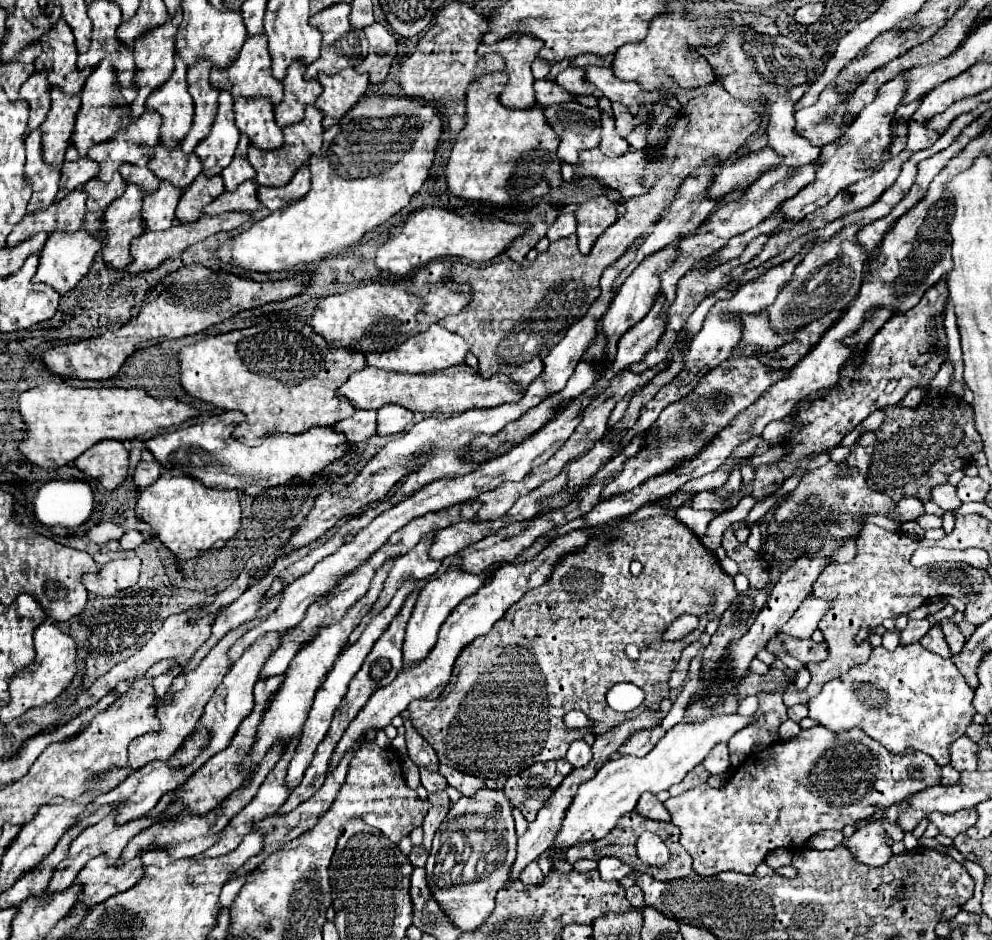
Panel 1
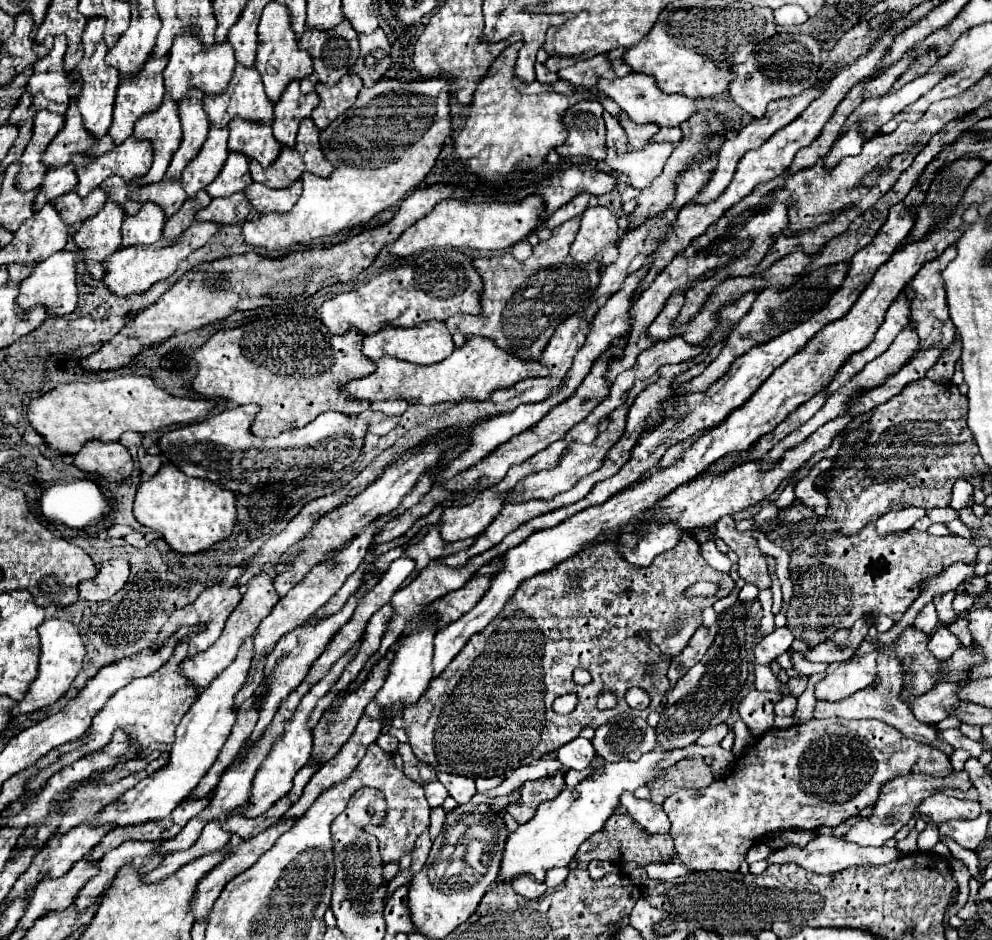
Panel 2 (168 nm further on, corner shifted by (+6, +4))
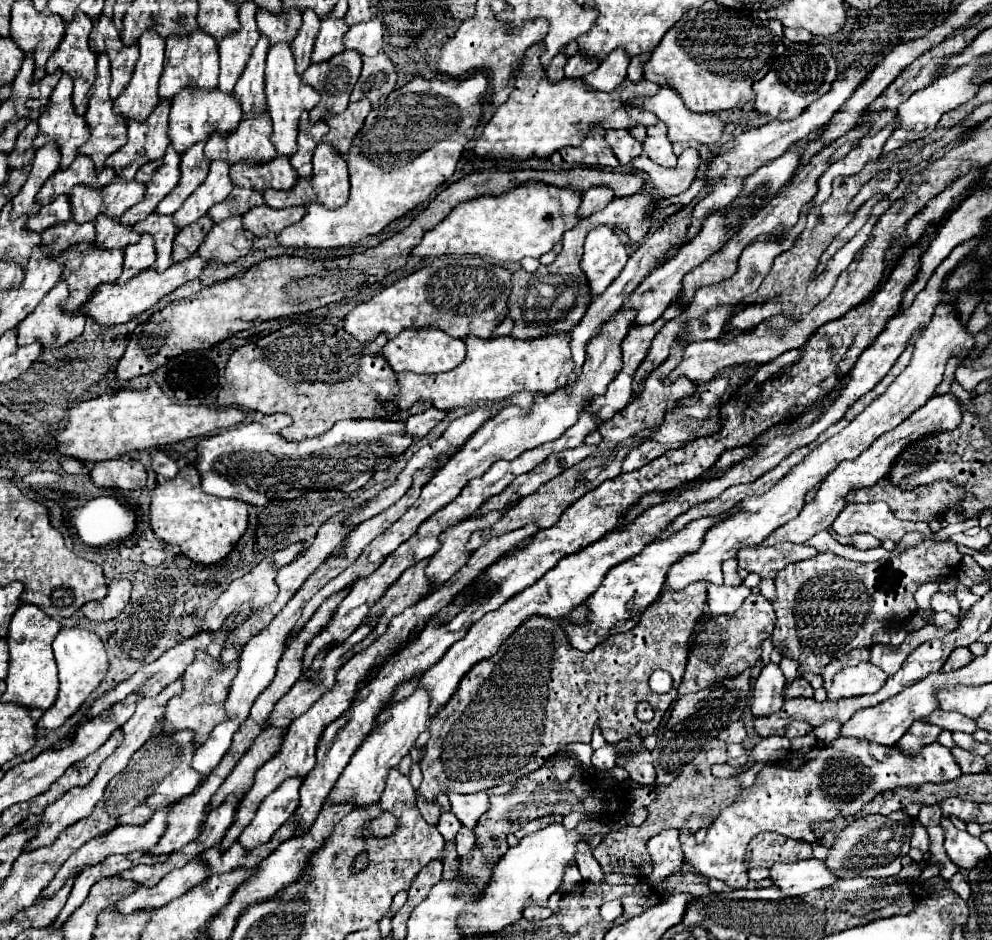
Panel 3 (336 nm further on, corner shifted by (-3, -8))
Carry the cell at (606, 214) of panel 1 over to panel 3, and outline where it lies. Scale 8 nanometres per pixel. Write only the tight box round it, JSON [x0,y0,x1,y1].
[581,226,629,294]

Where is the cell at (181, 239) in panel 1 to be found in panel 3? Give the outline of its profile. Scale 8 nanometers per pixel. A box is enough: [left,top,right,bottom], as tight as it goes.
[79,254,207,326]

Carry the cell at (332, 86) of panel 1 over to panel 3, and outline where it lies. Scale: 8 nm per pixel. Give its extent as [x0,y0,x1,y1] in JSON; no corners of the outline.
[323,98,371,154]

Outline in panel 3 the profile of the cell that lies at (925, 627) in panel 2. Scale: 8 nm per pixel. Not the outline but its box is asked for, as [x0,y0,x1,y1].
[935,612,959,632]

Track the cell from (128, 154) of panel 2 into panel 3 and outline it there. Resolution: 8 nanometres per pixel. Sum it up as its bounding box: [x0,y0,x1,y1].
[69,176,143,224]

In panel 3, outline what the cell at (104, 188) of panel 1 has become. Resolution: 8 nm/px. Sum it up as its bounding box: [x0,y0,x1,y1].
[41,220,95,252]

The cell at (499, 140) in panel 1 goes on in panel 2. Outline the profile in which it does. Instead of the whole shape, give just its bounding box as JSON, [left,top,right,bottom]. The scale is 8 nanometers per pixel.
[454,42,602,180]

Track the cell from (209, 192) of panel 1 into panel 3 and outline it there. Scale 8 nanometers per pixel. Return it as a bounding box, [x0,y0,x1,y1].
[173,214,213,262]

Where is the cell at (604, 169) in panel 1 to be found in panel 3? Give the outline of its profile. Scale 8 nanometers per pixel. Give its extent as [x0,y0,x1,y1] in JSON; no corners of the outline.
[631,148,701,198]

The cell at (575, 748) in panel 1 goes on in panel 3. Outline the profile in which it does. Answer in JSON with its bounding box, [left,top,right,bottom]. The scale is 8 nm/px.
[591,744,617,772]

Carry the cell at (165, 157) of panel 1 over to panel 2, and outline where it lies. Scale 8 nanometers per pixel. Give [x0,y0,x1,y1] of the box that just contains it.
[130,180,186,218]

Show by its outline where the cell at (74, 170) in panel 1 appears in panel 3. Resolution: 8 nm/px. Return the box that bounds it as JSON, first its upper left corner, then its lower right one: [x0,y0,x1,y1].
[27,196,71,234]

